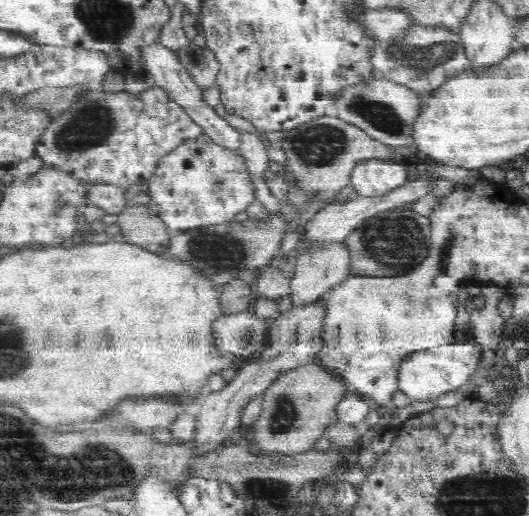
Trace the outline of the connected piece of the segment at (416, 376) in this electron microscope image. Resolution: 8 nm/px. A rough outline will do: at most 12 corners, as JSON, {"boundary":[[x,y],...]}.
{"boundary":[[454,342],[410,355],[397,389],[435,402],[469,384],[482,347]]}

